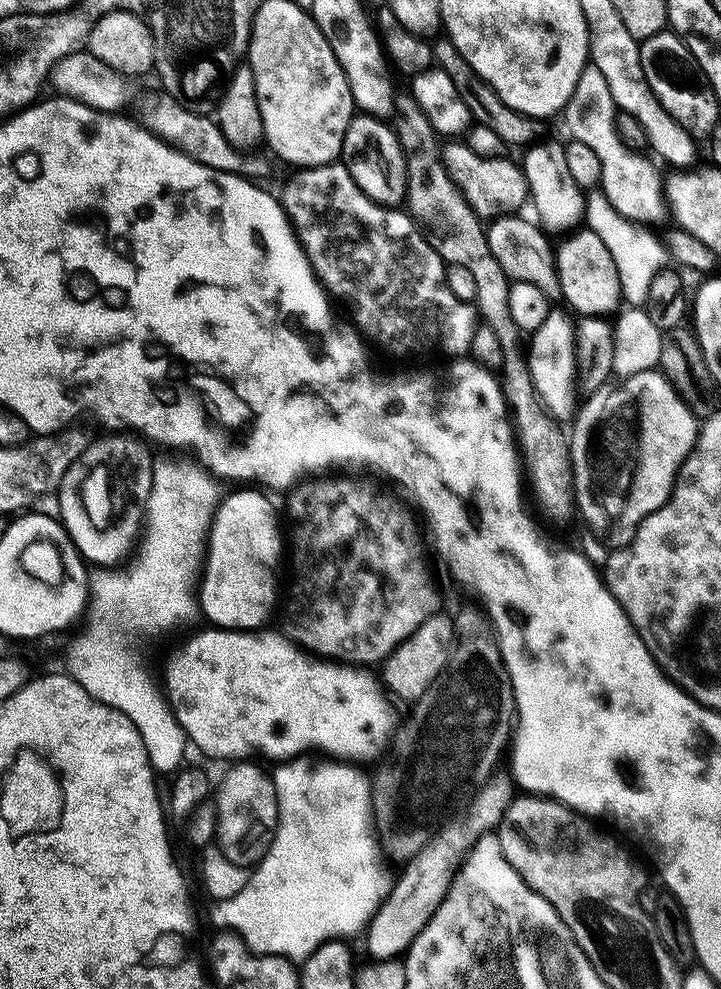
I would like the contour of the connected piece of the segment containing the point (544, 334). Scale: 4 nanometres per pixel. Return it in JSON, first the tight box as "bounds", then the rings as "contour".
{"bounds":[526,311,578,422],"contour":[[[549,311],[546,322],[531,333],[532,345],[527,345],[526,359],[533,390],[545,412],[557,422],[571,421],[578,411],[578,367],[576,362],[576,330],[567,311]]]}

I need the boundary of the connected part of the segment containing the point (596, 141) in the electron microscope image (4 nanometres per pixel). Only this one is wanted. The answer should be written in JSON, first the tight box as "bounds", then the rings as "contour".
{"bounds":[562,68,670,226],"contour":[[[584,68],[578,78],[578,86],[574,86],[574,94],[564,107],[562,119],[568,127],[571,139],[590,146],[598,156],[600,163],[599,191],[608,199],[610,206],[618,210],[620,216],[632,220],[641,226],[656,226],[669,215],[670,204],[666,199],[666,184],[660,180],[660,172],[647,159],[647,155],[630,150],[622,142],[616,129],[616,113],[618,109],[610,94],[610,86],[606,86],[606,78],[597,68]]]}

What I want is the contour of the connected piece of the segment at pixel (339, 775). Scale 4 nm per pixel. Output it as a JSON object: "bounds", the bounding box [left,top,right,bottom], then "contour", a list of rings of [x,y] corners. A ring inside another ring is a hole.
{"bounds":[212,758,394,962],"contour":[[[288,758],[275,765],[276,772],[271,773],[271,778],[276,787],[280,815],[276,837],[272,839],[268,853],[251,869],[242,890],[232,898],[219,901],[212,912],[217,929],[236,933],[249,952],[282,956],[293,962],[304,961],[327,940],[348,938],[351,932],[363,933],[394,883],[378,855],[369,777],[363,776],[352,762],[341,762],[336,758],[302,759]]]}

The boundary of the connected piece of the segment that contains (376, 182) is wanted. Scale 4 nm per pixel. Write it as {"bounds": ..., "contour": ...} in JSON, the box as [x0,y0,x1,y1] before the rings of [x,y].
{"bounds":[340,114,408,206],"contour":[[[363,114],[353,115],[346,130],[346,138],[340,147],[342,163],[348,173],[358,182],[358,186],[375,204],[400,206],[408,195],[408,175],[404,162],[404,152],[396,133],[383,119]]]}

